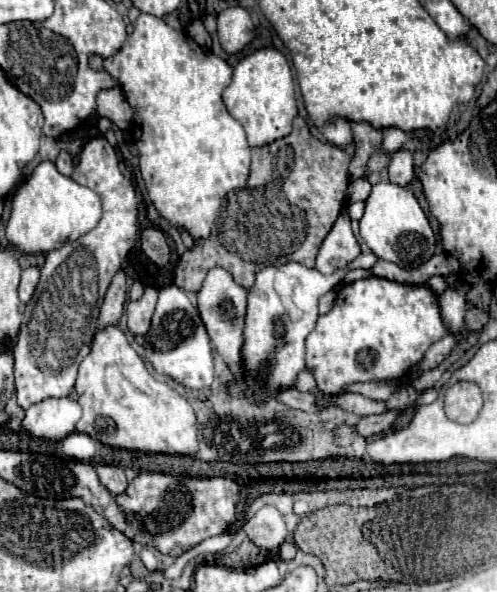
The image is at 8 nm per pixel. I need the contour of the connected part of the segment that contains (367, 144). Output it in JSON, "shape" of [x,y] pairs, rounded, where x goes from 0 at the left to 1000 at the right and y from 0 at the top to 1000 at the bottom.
{"shape":[[[704,206],[712,230],[712,267],[704,274],[704,301],[728,301],[736,291],[740,267],[769,247],[769,220],[744,213],[740,206]]]}

